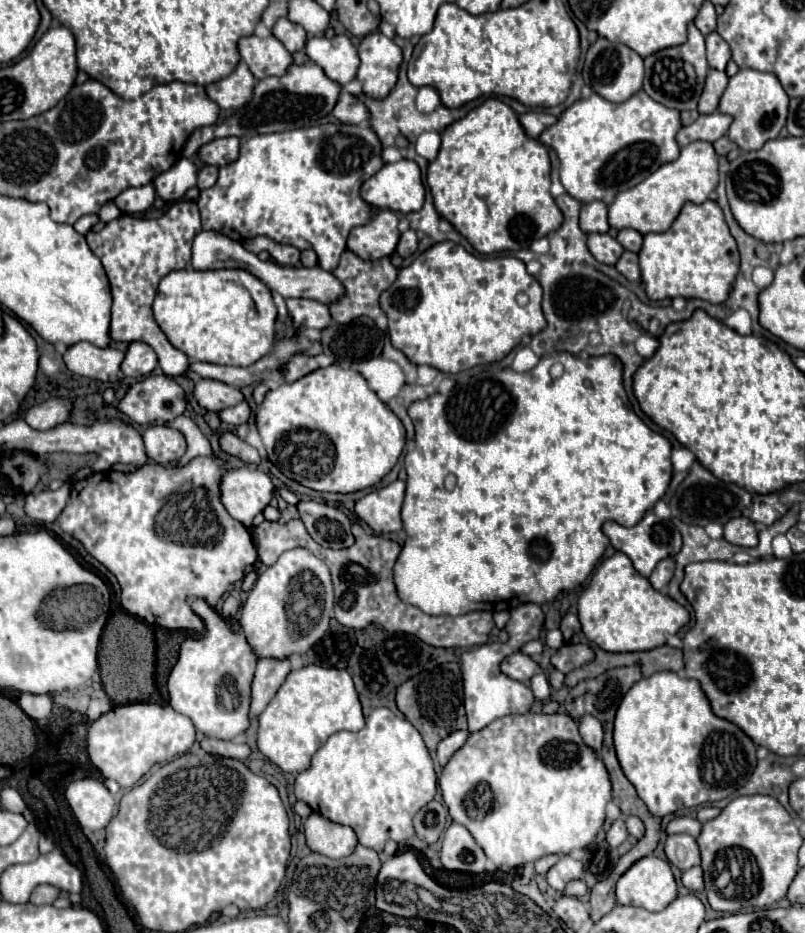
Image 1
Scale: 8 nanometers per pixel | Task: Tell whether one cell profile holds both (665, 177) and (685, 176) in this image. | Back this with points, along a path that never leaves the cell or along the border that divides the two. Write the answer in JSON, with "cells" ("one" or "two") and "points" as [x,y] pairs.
{"cells":"one","points":[[675,180]]}

